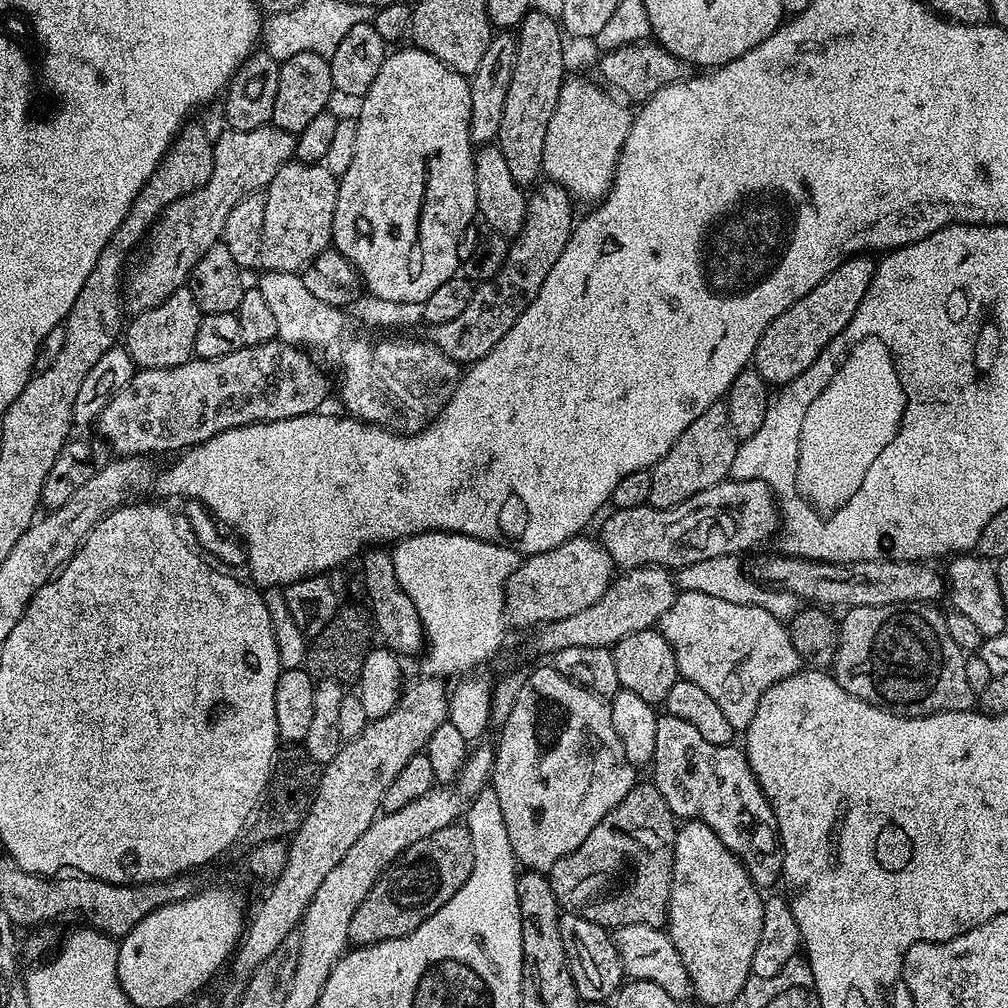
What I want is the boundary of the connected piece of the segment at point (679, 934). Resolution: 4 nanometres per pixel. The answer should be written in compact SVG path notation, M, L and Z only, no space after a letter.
M684 820L677 827L676 841L674 842L674 866L672 867L672 889L670 890L670 902L668 903L668 918L666 921L666 931L668 937L674 942L674 946L680 951L682 962L686 966L686 974L690 985L690 992L693 997L697 996L704 1004L728 1004L741 999L743 986L749 975L752 974L752 959L754 958L754 946L758 946L758 938L762 938L762 918L764 917L764 900L761 889L752 883L751 878L746 874L742 862L726 846L722 846L722 838L710 830L700 820Z

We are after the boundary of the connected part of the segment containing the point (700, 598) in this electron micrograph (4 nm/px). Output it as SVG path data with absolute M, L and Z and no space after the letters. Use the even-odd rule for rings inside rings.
M681 591L661 617L658 630L676 651L677 673L683 679L702 686L702 690L718 702L722 714L730 718L730 726L734 730L747 729L762 694L770 685L802 668L800 655L798 650L794 650L794 642L790 642L785 621L774 618L774 614L757 604L735 604L726 602L726 598L714 598L714 594Z

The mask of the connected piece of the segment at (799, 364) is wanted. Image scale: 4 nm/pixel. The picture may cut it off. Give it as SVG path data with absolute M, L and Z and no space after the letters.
M868 258L845 259L844 263L838 266L838 270L834 270L826 279L818 282L818 286L814 286L814 290L810 290L810 294L798 298L798 302L794 302L794 306L790 306L782 314L778 314L778 318L774 318L774 322L770 322L770 326L766 326L756 347L754 367L757 374L769 386L787 386L790 381L796 380L818 358L823 348L838 334L842 334L842 330L850 322L850 318L854 318L854 314L870 286L872 276L876 273L876 264L864 259Z

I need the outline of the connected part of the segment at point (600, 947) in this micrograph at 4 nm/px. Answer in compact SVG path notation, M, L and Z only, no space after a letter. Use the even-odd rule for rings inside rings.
M564 912L560 917L562 946L566 950L568 969L574 978L581 1001L611 1001L625 979L624 967L618 958L618 950L613 933L600 924L590 922L572 912Z

